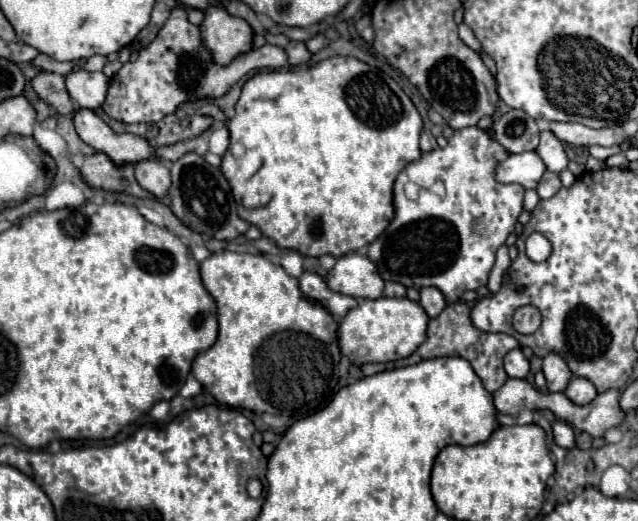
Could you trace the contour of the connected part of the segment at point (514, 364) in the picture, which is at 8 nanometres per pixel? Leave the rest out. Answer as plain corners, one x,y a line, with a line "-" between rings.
521,348
507,352
505,370
507,370
509,378
525,378
529,374
529,360
523,356

